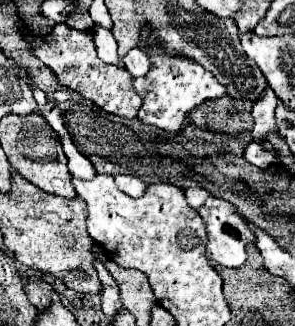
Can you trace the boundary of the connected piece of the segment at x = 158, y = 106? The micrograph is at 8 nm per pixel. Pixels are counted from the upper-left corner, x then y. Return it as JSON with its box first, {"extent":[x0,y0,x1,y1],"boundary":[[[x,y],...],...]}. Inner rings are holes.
{"extent":[134,41,226,135],"boundary":[[[150,41],[150,47],[144,47],[144,53],[150,55],[154,65],[148,71],[148,75],[134,79],[134,89],[142,97],[142,109],[138,113],[138,119],[142,123],[154,125],[174,135],[186,127],[188,111],[192,111],[206,99],[216,99],[226,95],[226,87],[220,85],[210,71],[206,71],[192,59],[168,57],[164,55],[164,49],[160,49],[160,45],[154,45],[154,41]]]}

